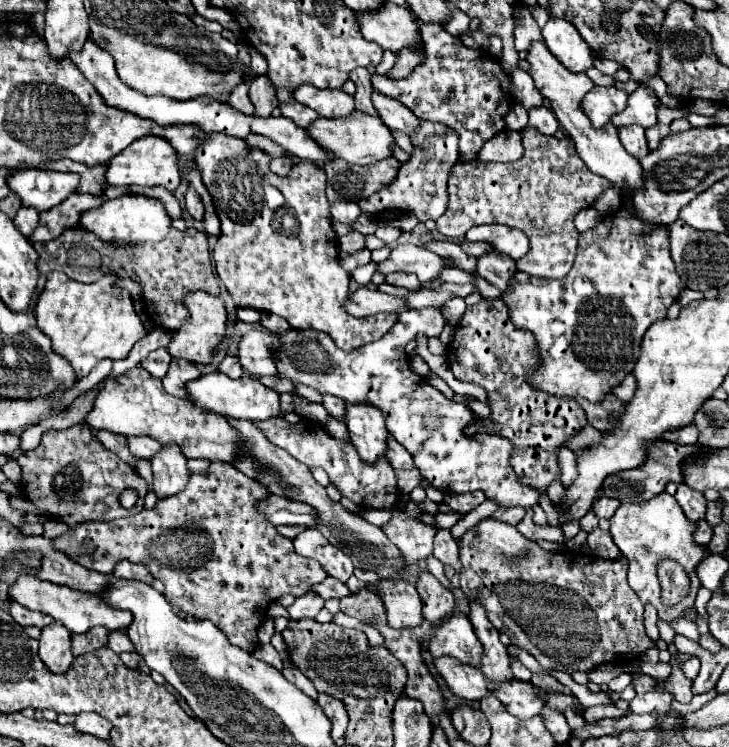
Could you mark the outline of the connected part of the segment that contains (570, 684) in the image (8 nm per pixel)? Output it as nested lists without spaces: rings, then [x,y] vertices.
[[[547,672],[547,674],[551,674],[555,680],[559,680],[561,684],[565,684],[579,700],[581,700],[581,704],[585,706],[585,708],[589,708],[589,706],[597,706],[597,704],[609,704],[611,700],[609,700],[609,694],[607,692],[591,692],[587,686],[579,686],[569,674],[565,674],[565,672]]]

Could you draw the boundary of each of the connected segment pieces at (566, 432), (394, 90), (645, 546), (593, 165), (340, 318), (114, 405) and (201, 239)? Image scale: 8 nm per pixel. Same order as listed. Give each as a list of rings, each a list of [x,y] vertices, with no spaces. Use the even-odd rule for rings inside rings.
[[[503,298],[485,300],[469,306],[455,326],[451,344],[447,346],[449,366],[457,380],[473,382],[487,390],[487,404],[495,418],[479,418],[479,424],[465,428],[467,436],[495,434],[507,438],[513,444],[511,468],[521,484],[535,490],[545,490],[555,478],[559,478],[557,448],[565,444],[569,436],[575,436],[585,424],[585,412],[575,400],[557,400],[547,392],[537,392],[527,380],[525,372],[537,366],[537,348],[531,332],[515,328],[509,320],[509,310]]]
[[[421,23],[420,34],[424,49],[426,49],[425,64],[417,66],[407,78],[403,80],[389,80],[387,76],[375,74],[371,78],[373,88],[379,90],[381,94],[387,94],[391,98],[397,98],[403,102],[419,120],[429,120],[429,122],[439,122],[449,128],[453,128],[459,134],[459,142],[467,148],[467,162],[475,160],[479,156],[479,150],[487,140],[491,140],[495,134],[505,130],[505,116],[513,106],[511,98],[511,78],[503,70],[501,62],[487,50],[471,50],[465,48],[463,42],[457,36],[451,36],[445,32],[445,28],[436,23]]]
[[[667,492],[651,498],[649,502],[641,502],[641,504],[621,504],[615,512],[615,516],[611,518],[611,528],[609,528],[613,542],[617,544],[617,548],[621,550],[621,554],[629,560],[629,586],[637,592],[639,600],[643,604],[651,604],[657,608],[659,612],[659,620],[663,622],[673,622],[685,616],[685,612],[689,608],[695,608],[695,594],[701,588],[699,576],[697,576],[697,566],[699,562],[703,562],[707,556],[711,556],[713,552],[707,546],[699,546],[693,538],[695,534],[695,522],[691,522],[683,512],[681,506],[677,504],[677,500],[673,500],[673,496],[669,496]],[[661,558],[673,558],[677,560],[689,574],[691,578],[691,592],[689,596],[675,604],[675,606],[663,606],[659,592],[659,580],[657,580],[657,562]]]
[[[533,42],[527,50],[527,58],[525,58],[531,66],[529,66],[529,74],[535,82],[535,88],[541,92],[543,98],[549,100],[559,124],[563,126],[563,130],[573,138],[575,146],[577,146],[577,154],[581,156],[581,160],[587,164],[587,168],[607,180],[611,180],[611,184],[615,188],[623,188],[623,182],[629,184],[633,190],[637,186],[643,184],[641,180],[641,164],[637,158],[629,156],[629,152],[625,152],[615,126],[607,124],[605,128],[593,128],[591,122],[587,120],[587,116],[581,112],[581,100],[585,96],[585,92],[589,92],[595,84],[591,82],[591,78],[587,74],[573,74],[569,72],[551,52],[549,48],[545,48],[543,42]]]
[[[219,132],[209,134],[209,140],[205,140],[205,144],[201,144],[201,148],[197,148],[195,152],[195,166],[199,168],[203,184],[213,196],[213,204],[221,220],[221,236],[213,250],[215,268],[219,268],[217,274],[225,284],[227,292],[231,294],[233,302],[237,304],[237,308],[249,306],[259,312],[277,314],[285,318],[295,330],[311,328],[325,332],[341,350],[353,350],[383,338],[399,320],[399,314],[379,312],[375,316],[353,318],[343,310],[343,302],[349,294],[347,282],[351,278],[339,264],[337,236],[331,226],[329,202],[325,198],[325,170],[313,162],[299,162],[291,168],[287,176],[279,178],[269,170],[269,162],[271,156],[265,156],[265,152],[261,152],[259,148],[249,148],[245,140]],[[267,184],[279,188],[285,196],[285,206],[281,206],[279,210],[271,210],[267,204],[263,204],[263,188]]]
[[[141,366],[129,370],[129,376],[121,374],[115,380],[101,382],[99,398],[85,416],[85,422],[93,428],[105,428],[123,436],[151,436],[161,444],[177,444],[187,458],[207,458],[209,462],[233,462],[239,448],[239,432],[223,416],[217,416],[217,412],[201,412],[201,408],[193,408],[187,400],[167,394],[161,380],[149,376]]]
[[[171,228],[165,240],[157,244],[135,246],[131,264],[133,264],[135,276],[139,278],[137,282],[145,288],[143,302],[145,302],[147,312],[151,316],[155,314],[155,324],[167,330],[177,330],[189,318],[187,308],[181,304],[189,292],[203,290],[213,296],[219,296],[221,292],[219,282],[213,274],[213,264],[209,248],[207,248],[207,236],[195,228],[187,228],[185,232]]]

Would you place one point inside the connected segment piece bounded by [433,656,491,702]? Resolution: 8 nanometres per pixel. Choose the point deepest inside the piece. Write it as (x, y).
(467, 683)

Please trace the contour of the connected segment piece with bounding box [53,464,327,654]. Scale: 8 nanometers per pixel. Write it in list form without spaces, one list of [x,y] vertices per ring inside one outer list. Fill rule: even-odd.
[[[211,464],[207,472],[191,474],[189,484],[177,496],[157,500],[151,510],[141,510],[135,516],[111,520],[111,522],[83,522],[53,540],[53,546],[73,562],[101,572],[111,574],[117,562],[129,560],[133,564],[145,564],[153,578],[165,584],[165,598],[179,616],[191,616],[195,620],[211,620],[233,646],[253,652],[259,644],[257,628],[265,619],[271,600],[286,594],[300,597],[315,584],[327,578],[327,572],[313,558],[303,558],[293,550],[293,542],[281,536],[275,526],[257,510],[257,502],[267,498],[267,490],[241,474],[231,464]],[[193,554],[203,554],[203,564],[193,568]]]

